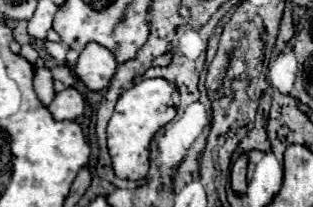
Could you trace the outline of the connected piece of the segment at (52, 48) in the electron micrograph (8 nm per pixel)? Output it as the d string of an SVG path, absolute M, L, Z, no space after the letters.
M46 40L46 42L44 42L44 48L46 48L46 52L48 52L52 58L56 58L58 62L64 62L64 60L66 60L66 52L68 52L68 46L66 46L66 44Z

